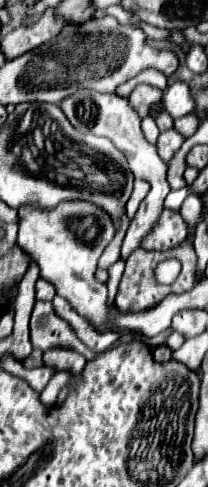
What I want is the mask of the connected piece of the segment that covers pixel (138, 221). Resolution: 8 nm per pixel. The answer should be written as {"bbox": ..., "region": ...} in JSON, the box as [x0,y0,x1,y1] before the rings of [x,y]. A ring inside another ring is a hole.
{"bbox":[60,89,170,257],"region":[[[78,89],[76,93],[72,93],[72,97],[66,97],[60,103],[60,107],[62,107],[64,115],[68,117],[68,121],[78,131],[110,139],[116,145],[116,149],[120,149],[126,155],[130,171],[134,173],[134,177],[146,179],[152,185],[150,193],[140,203],[136,215],[130,221],[130,227],[126,231],[126,237],[122,243],[122,257],[128,257],[136,247],[140,247],[142,237],[154,227],[154,223],[158,221],[158,215],[162,213],[160,209],[164,209],[164,197],[170,191],[168,181],[166,181],[166,163],[158,157],[156,145],[152,145],[144,139],[142,129],[140,129],[142,117],[136,115],[136,109],[132,109],[132,105],[128,105],[128,97],[118,97],[116,93],[96,93],[94,89]]]}

